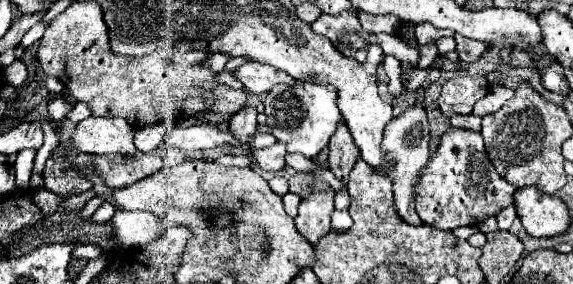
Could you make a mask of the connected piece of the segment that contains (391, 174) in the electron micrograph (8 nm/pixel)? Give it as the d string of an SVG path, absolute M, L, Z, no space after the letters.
M413 105L395 119L389 121L389 125L383 131L383 141L381 141L383 157L391 161L387 167L377 167L377 173L383 177L389 177L393 181L393 207L397 215L409 225L423 225L423 221L415 213L415 203L413 203L413 185L423 169L423 165L429 161L429 125L427 125L427 113L421 105Z

